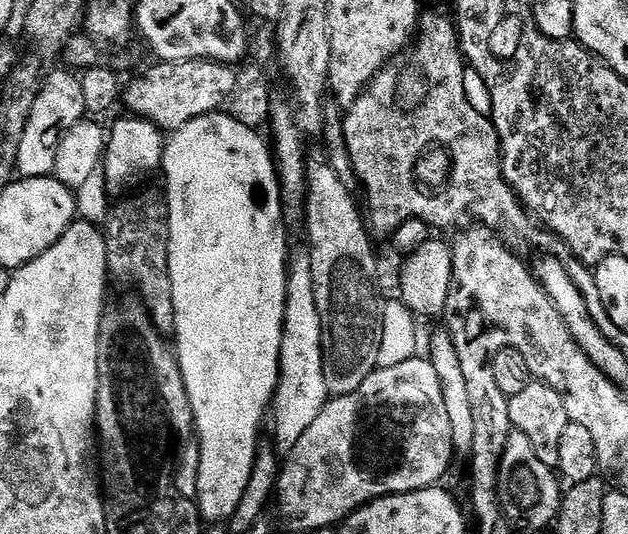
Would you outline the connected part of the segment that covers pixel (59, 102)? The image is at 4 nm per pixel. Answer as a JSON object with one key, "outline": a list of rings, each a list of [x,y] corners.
{"outline":[[[67,69],[50,72],[47,80],[43,82],[37,101],[33,101],[33,113],[29,113],[29,121],[21,137],[18,174],[24,179],[51,175],[55,170],[57,145],[61,145],[61,137],[69,129],[73,129],[73,125],[80,123],[87,114],[80,76]]]}

